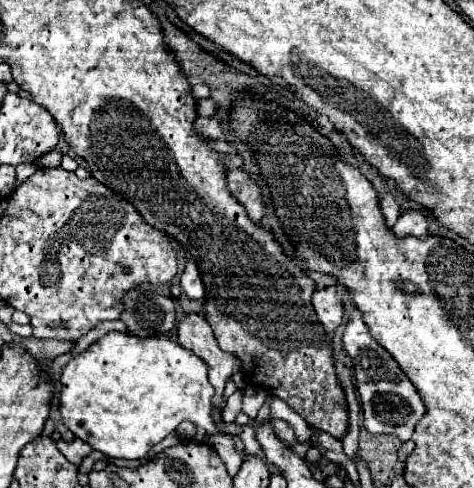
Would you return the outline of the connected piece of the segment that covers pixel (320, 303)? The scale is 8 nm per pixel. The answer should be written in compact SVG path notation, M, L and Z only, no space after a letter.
M335 285L321 289L321 291L315 291L313 307L315 307L319 321L321 321L321 325L325 327L327 333L333 333L343 323L345 305L343 305L343 301L339 301Z

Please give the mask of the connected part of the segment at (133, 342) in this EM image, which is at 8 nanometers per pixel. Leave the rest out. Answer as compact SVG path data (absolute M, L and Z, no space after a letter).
M107 333L89 349L75 355L61 373L59 413L61 423L67 425L75 437L89 443L95 451L109 457L141 459L147 451L173 433L181 421L193 421L209 435L221 434L211 421L213 387L207 381L207 365L191 355L179 343L167 337L133 337L129 333Z

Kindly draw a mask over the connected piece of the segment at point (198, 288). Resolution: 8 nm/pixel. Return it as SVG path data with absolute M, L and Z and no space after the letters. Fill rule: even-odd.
M189 261L189 263L187 263L187 267L185 267L183 275L181 275L181 287L183 287L183 291L187 293L187 297L189 297L189 299L203 303L205 289L203 289L203 283L201 283L199 269L195 267L195 263L193 263L193 261Z

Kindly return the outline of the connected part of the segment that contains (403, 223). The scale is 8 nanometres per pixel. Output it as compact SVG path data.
M411 211L411 213L403 213L399 217L399 221L393 227L393 233L397 237L421 237L427 233L427 219L423 213L419 211Z

